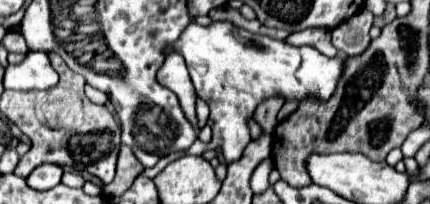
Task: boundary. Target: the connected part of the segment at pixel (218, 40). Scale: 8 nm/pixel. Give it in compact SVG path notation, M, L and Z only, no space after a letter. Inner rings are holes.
M190 22L180 38L166 46L164 56L174 52L184 56L196 94L210 106L212 142L204 144L196 140L190 150L162 156L156 166L144 170L148 178L154 178L170 162L184 155L202 156L202 152L216 148L222 150L228 164L236 162L248 144L248 118L264 98L284 96L286 100L304 100L314 96L328 100L336 90L344 64L344 58L328 58L312 46L292 46L270 36L252 34L232 22L212 22L208 26Z

